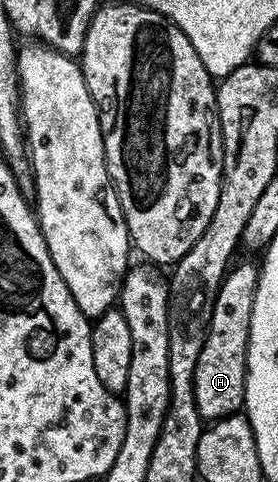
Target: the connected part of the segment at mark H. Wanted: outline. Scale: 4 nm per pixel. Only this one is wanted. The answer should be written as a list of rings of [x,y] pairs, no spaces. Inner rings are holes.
[[[250,262],[231,265],[226,271],[212,308],[208,340],[196,363],[196,408],[207,423],[237,414],[246,405],[246,353],[250,343],[252,304],[256,300],[259,267]]]

